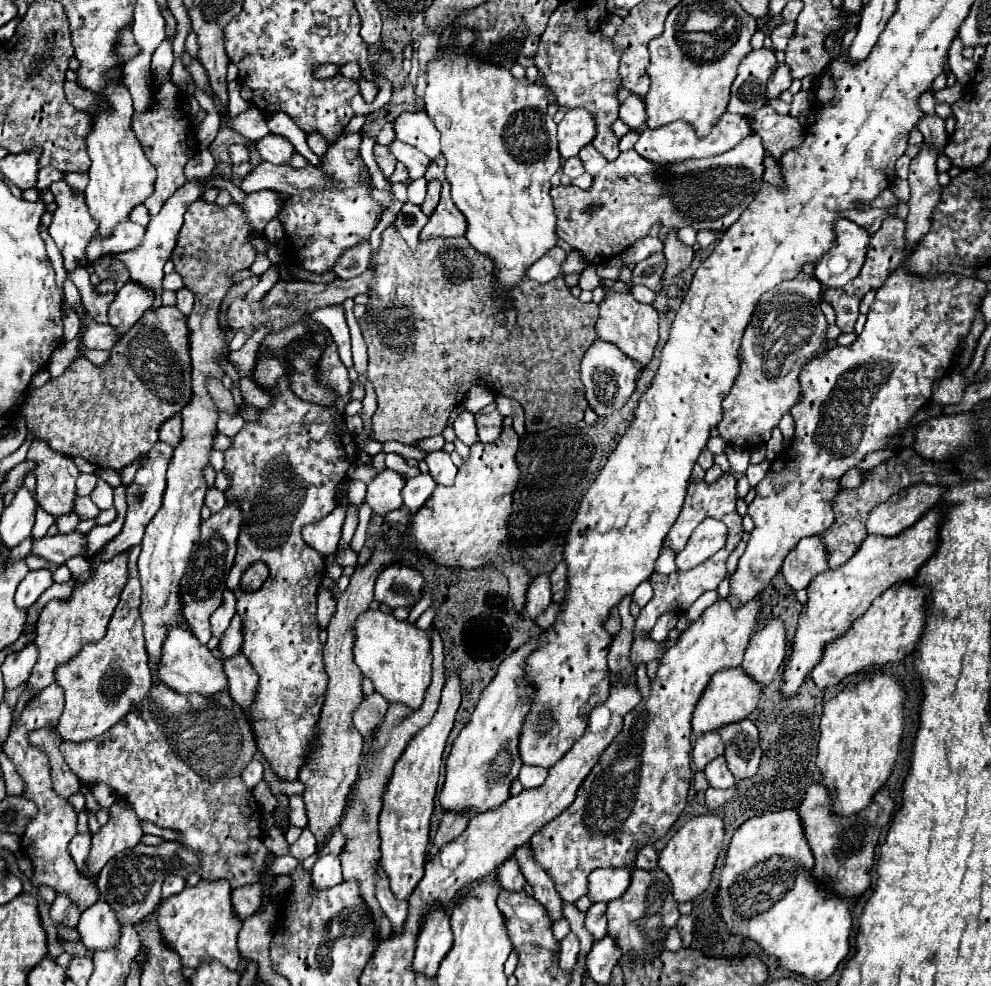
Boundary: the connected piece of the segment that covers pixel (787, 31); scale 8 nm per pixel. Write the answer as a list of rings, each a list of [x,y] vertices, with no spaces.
[[[790,21],[790,23],[782,23],[782,25],[778,25],[778,27],[772,29],[770,39],[772,39],[776,51],[784,51],[784,49],[786,49],[788,39],[790,39],[790,35],[794,33],[794,25],[796,25],[796,21]]]

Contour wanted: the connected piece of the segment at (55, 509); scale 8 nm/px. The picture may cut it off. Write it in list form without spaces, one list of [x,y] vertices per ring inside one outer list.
[[[32,441],[28,459],[34,459],[38,467],[34,475],[38,479],[36,495],[40,507],[52,517],[60,517],[74,511],[76,479],[80,475],[74,461],[62,453],[48,449],[46,441]]]

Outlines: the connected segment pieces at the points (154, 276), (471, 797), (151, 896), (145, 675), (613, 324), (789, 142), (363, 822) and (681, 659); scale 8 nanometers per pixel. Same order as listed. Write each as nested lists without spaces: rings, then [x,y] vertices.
[[[214,169],[210,173],[210,177],[206,177],[206,181],[186,181],[186,185],[182,185],[182,189],[178,189],[178,193],[174,193],[174,197],[170,197],[170,201],[166,201],[166,205],[162,207],[162,211],[150,219],[150,223],[146,227],[146,237],[144,237],[142,245],[138,245],[138,249],[130,249],[126,253],[114,255],[116,259],[120,259],[128,267],[134,283],[138,283],[140,287],[144,287],[144,289],[148,289],[148,291],[154,293],[152,309],[158,309],[162,305],[162,277],[164,277],[162,269],[164,269],[164,263],[170,259],[172,249],[176,245],[176,237],[180,233],[180,227],[182,227],[182,217],[184,217],[188,205],[194,203],[196,199],[200,199],[202,193],[206,189],[210,189],[210,187],[218,190],[227,190],[231,194],[233,201],[244,207],[246,194],[240,188],[233,186],[230,181],[226,181],[224,177],[218,177],[218,171]]]
[[[532,637],[502,661],[498,675],[482,691],[470,723],[456,737],[446,761],[446,781],[438,795],[438,801],[446,811],[484,813],[496,809],[510,797],[510,785],[518,779],[522,767],[518,755],[518,735],[534,697],[534,689],[530,689],[530,685],[522,681],[524,661],[534,651],[536,643],[538,639]]]
[[[164,841],[156,847],[138,843],[134,845],[134,849],[126,849],[114,855],[100,871],[96,885],[100,889],[100,897],[116,911],[120,925],[136,925],[158,907],[158,899],[160,899],[158,887],[162,885],[164,877],[170,873],[182,877],[186,877],[188,873],[196,873],[198,863],[200,863],[198,855],[182,847],[178,841]]]
[[[140,547],[128,551],[128,581],[122,589],[120,603],[108,623],[104,639],[86,645],[70,663],[56,669],[56,683],[66,693],[66,707],[58,723],[58,733],[64,741],[96,739],[116,725],[134,703],[140,703],[152,685],[148,667],[146,641],[140,619],[140,581],[138,581]]]
[[[612,293],[600,303],[600,319],[596,323],[600,339],[614,343],[624,355],[646,367],[652,361],[658,343],[658,311],[648,303],[638,303],[630,293]]]
[[[764,105],[758,109],[758,113],[752,113],[748,121],[752,131],[762,139],[768,155],[776,161],[780,161],[786,151],[796,149],[796,145],[802,145],[804,141],[804,127],[800,121],[790,115],[780,117],[774,109],[770,109],[770,105]]]
[[[430,631],[430,639],[432,639],[432,683],[426,689],[426,697],[422,707],[418,709],[410,709],[402,703],[390,703],[388,713],[384,723],[380,725],[380,729],[376,731],[376,739],[374,739],[374,761],[368,767],[360,767],[360,775],[358,775],[358,793],[354,797],[352,809],[344,815],[342,823],[340,823],[340,831],[348,835],[348,843],[344,847],[344,851],[340,853],[340,861],[342,861],[342,875],[344,879],[356,879],[360,883],[360,893],[362,899],[366,901],[366,905],[370,907],[376,925],[382,919],[382,909],[378,909],[378,901],[374,899],[374,879],[376,879],[376,865],[380,859],[380,837],[378,837],[378,813],[382,809],[382,793],[384,787],[392,775],[392,767],[396,763],[396,759],[402,755],[402,751],[406,749],[408,741],[416,735],[416,731],[420,731],[422,727],[426,727],[426,723],[434,717],[438,703],[440,703],[440,691],[444,687],[444,653],[442,653],[442,639],[438,635],[438,631]]]
[[[728,599],[710,605],[704,615],[680,635],[680,641],[662,655],[656,677],[650,679],[652,689],[648,699],[644,699],[644,705],[638,705],[630,713],[630,717],[626,717],[624,729],[604,751],[590,775],[584,779],[574,803],[530,839],[536,863],[540,863],[542,869],[550,875],[558,895],[564,901],[576,903],[582,895],[586,895],[590,871],[598,867],[634,867],[640,845],[652,845],[670,831],[670,827],[686,807],[686,795],[692,777],[690,721],[694,707],[716,671],[738,667],[742,663],[750,635],[758,631],[758,613],[760,599],[754,599],[740,609],[732,609]]]

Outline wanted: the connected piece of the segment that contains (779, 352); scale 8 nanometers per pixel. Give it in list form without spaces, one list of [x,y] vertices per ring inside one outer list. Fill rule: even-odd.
[[[804,271],[798,273],[798,277],[790,281],[782,281],[776,285],[776,289],[764,293],[752,313],[752,321],[748,323],[742,345],[740,345],[740,373],[734,381],[734,387],[722,401],[722,421],[718,423],[718,433],[728,445],[738,445],[742,449],[750,449],[756,445],[762,445],[770,439],[772,429],[778,427],[784,413],[788,413],[800,399],[800,383],[798,375],[802,367],[814,359],[816,355],[822,355],[826,351],[826,329],[828,323],[824,319],[824,313],[820,311],[820,281],[812,275],[806,275]]]

